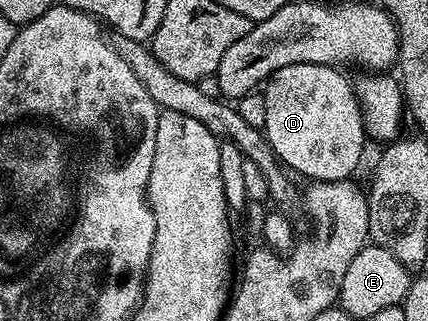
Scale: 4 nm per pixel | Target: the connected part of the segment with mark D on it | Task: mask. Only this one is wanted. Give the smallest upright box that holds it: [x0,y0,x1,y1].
[263,63,367,181]

